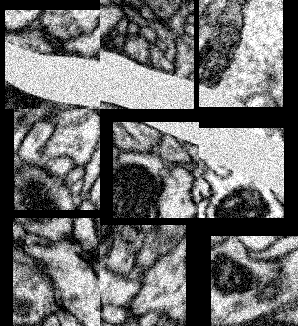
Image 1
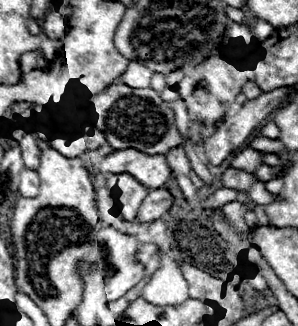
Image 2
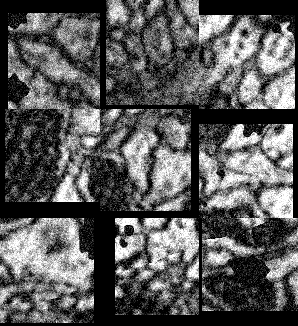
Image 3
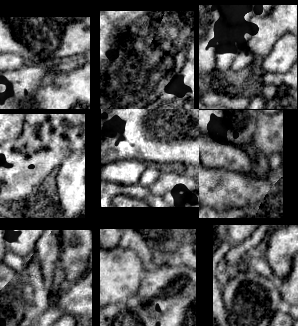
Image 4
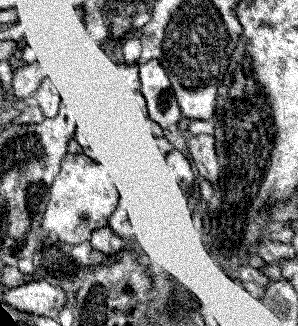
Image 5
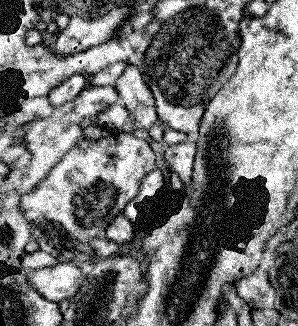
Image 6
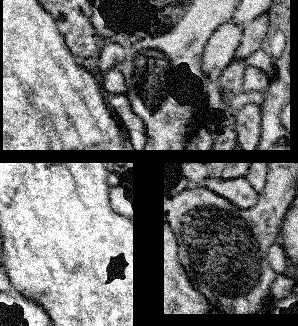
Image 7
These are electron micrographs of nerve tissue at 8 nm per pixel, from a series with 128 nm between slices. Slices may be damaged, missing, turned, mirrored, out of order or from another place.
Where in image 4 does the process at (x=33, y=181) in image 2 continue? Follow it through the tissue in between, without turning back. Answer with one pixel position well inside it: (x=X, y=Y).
(x=3, y=62)

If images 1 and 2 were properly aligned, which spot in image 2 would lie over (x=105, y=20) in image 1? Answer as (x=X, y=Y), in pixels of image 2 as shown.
(x=265, y=131)

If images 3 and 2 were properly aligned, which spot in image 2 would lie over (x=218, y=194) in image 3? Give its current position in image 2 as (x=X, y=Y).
(x=112, y=235)

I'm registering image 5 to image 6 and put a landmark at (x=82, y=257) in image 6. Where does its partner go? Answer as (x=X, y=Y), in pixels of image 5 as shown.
(x=74, y=276)

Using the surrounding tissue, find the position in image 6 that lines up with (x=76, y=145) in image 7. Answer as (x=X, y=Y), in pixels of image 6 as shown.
(x=194, y=225)

